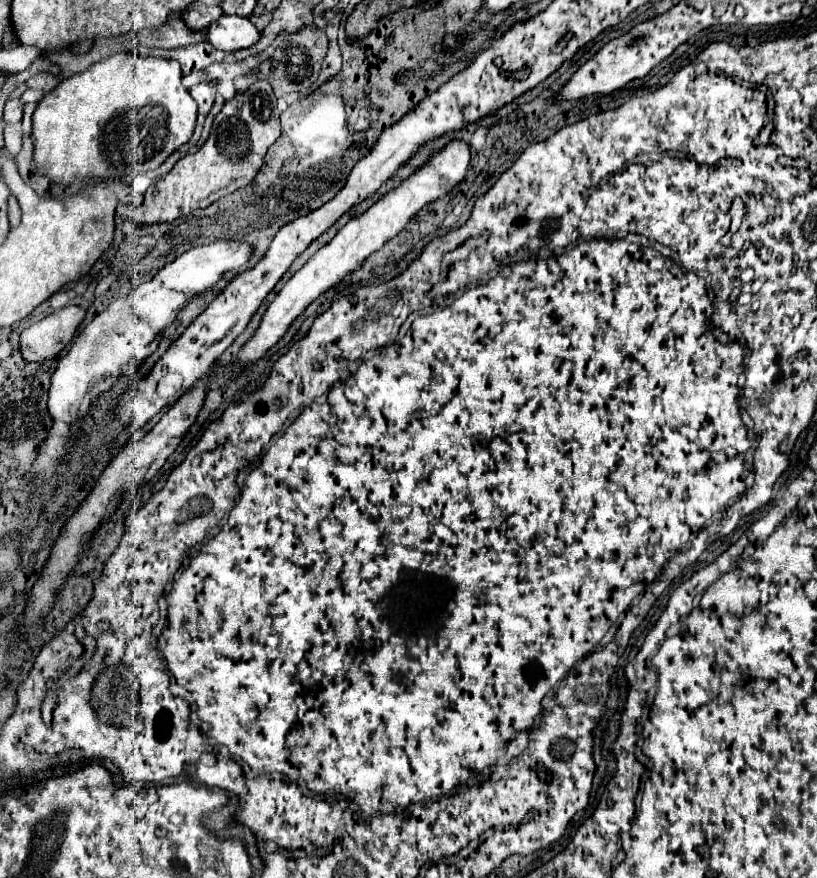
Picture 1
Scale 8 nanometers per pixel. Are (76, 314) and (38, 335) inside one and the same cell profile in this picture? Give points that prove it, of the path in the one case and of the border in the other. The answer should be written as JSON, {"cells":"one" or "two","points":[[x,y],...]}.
{"cells":"one","points":[[57,331]]}

